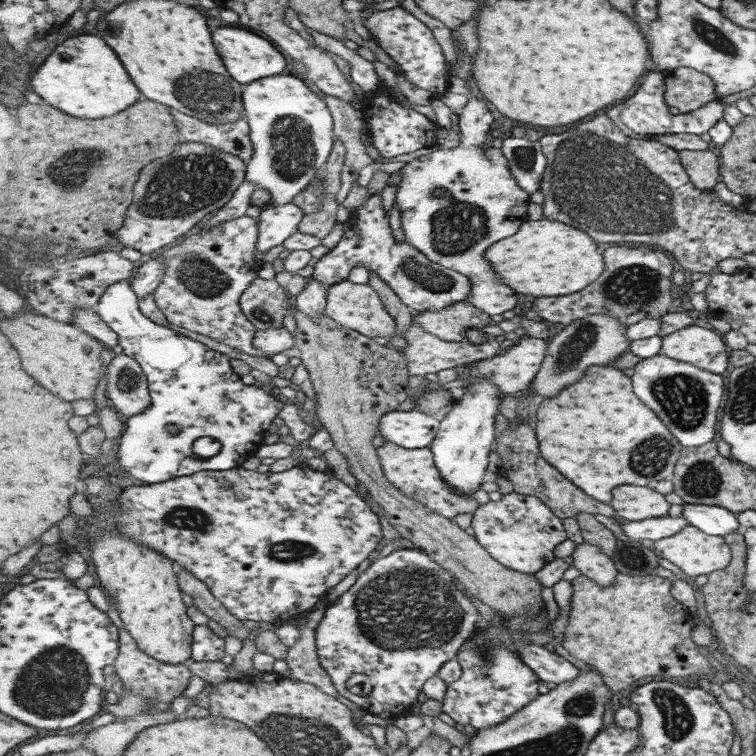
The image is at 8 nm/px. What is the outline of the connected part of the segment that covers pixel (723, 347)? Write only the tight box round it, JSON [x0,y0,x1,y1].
[662,323,729,374]

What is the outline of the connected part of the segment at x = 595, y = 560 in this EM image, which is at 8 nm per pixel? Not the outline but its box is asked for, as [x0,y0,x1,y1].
[571,542,620,587]

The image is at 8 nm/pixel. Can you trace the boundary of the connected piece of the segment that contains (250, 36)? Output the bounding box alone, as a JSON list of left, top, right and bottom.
[215,28,287,86]

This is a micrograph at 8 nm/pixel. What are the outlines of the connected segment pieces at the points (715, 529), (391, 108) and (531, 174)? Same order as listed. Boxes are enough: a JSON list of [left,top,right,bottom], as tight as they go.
[[682,503,742,537],[367,91,440,159],[502,137,549,196]]

